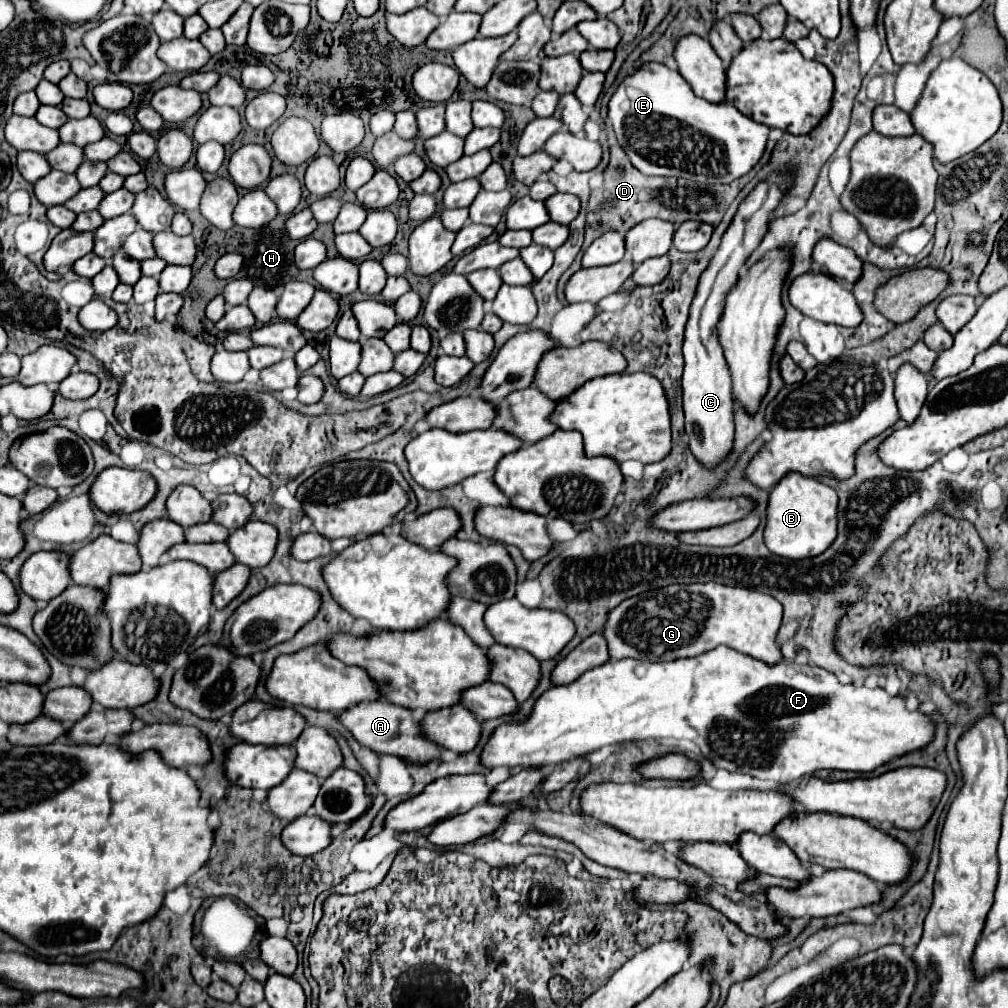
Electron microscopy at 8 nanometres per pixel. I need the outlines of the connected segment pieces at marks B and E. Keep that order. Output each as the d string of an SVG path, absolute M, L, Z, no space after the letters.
M795 471L787 473L771 489L767 499L767 525L765 525L765 545L769 547L769 551L787 559L815 557L833 543L835 535L837 535L835 489Z
M643 63L635 73L627 75L609 99L607 117L613 125L619 145L623 147L635 169L639 169L645 175L683 177L703 185L731 183L749 173L751 167L763 155L769 135L767 125L751 121L733 105L699 99L691 91L687 81L679 75L679 71L669 69L663 63Z

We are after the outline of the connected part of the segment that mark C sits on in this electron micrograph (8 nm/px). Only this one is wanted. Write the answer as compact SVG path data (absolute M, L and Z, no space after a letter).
M765 177L739 205L731 225L721 237L721 245L711 259L709 267L701 273L697 293L691 303L689 321L685 327L685 373L683 373L683 411L685 411L685 433L689 437L689 447L693 455L707 467L719 463L733 445L733 395L731 395L731 371L723 357L723 347L719 345L717 323L723 313L723 297L731 291L731 285L739 279L741 267L747 263L749 255L761 245L767 225L771 223L771 213L775 205L783 201L783 193L791 189L791 177Z

